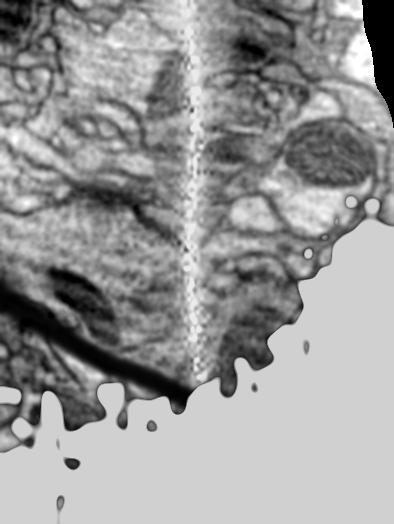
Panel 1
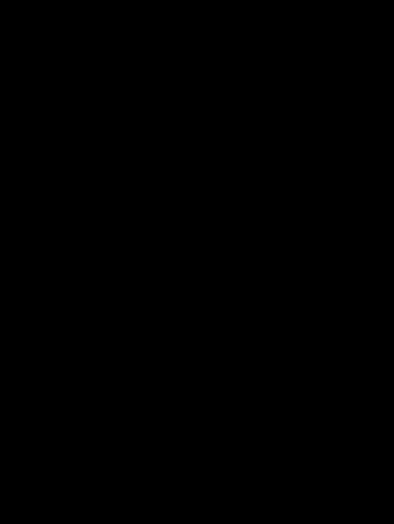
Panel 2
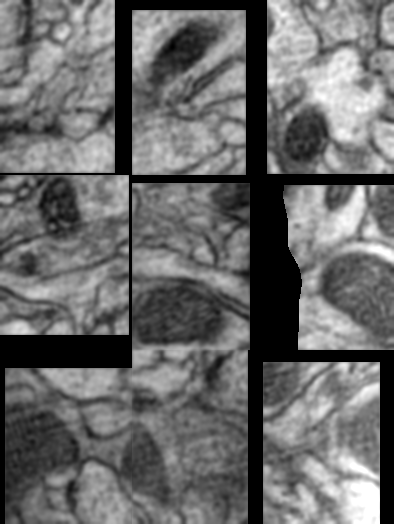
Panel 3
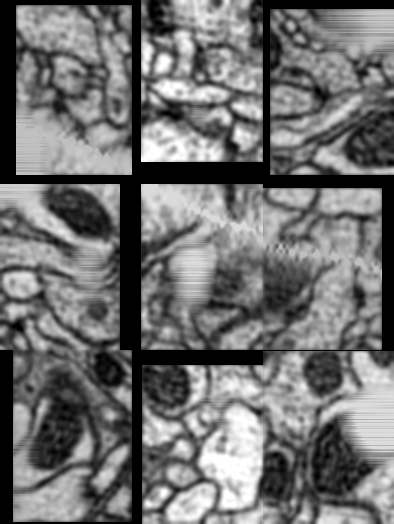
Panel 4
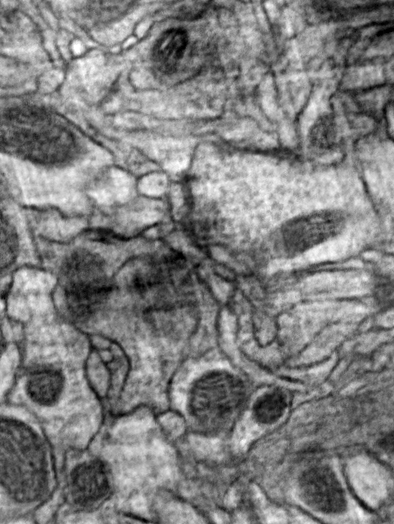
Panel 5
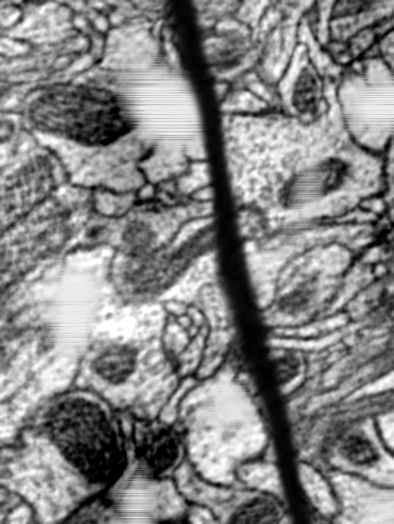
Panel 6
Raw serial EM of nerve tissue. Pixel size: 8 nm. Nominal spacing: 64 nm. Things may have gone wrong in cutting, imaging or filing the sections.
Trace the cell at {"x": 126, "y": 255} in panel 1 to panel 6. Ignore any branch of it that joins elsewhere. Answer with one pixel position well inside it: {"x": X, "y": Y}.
{"x": 294, "y": 173}

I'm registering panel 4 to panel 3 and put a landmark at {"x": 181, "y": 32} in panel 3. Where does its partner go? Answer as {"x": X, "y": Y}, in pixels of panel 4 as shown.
{"x": 94, "y": 203}

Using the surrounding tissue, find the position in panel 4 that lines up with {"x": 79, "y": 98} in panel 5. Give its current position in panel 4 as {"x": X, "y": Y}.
{"x": 346, "y": 100}

